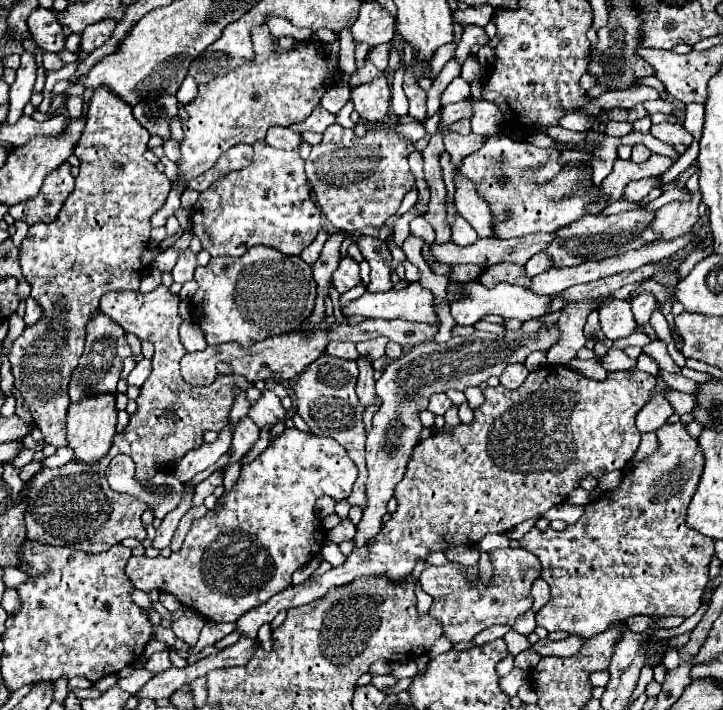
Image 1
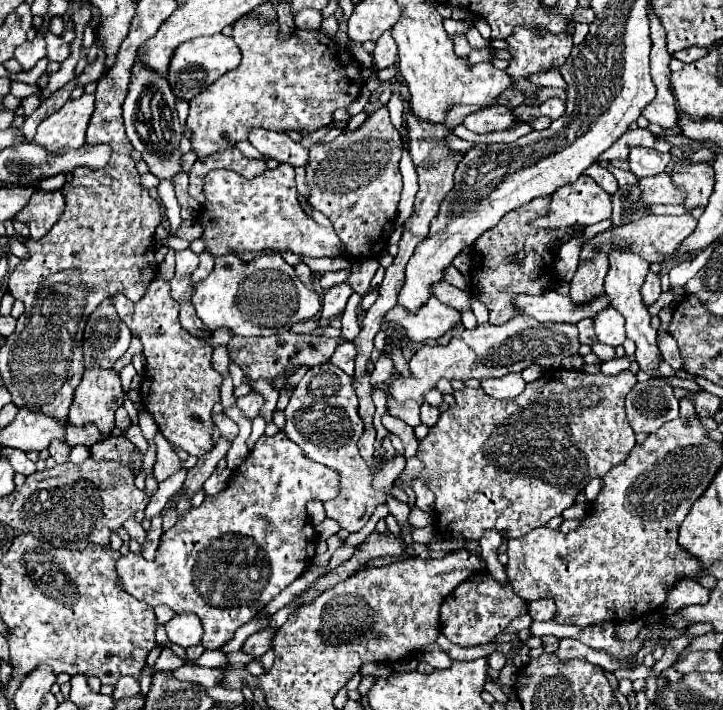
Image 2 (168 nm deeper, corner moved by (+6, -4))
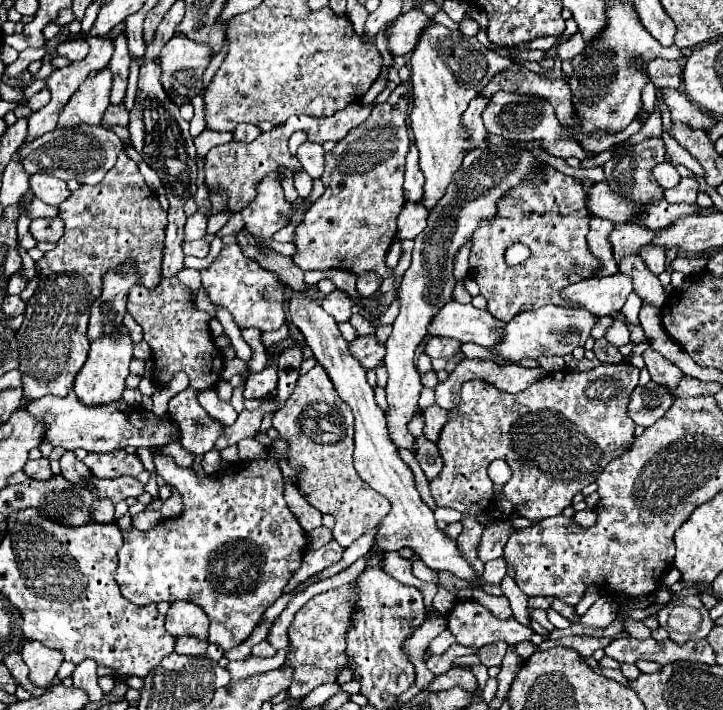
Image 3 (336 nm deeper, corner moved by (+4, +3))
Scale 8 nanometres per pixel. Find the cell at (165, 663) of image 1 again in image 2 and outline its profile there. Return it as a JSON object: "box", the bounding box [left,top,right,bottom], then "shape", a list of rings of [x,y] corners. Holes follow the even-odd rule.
{"box":[154,648,184,672],"shape":[[[164,648],[162,654],[158,656],[156,664],[154,664],[154,670],[156,670],[156,672],[170,672],[170,670],[174,670],[174,668],[180,668],[182,664],[184,664],[182,658],[178,658],[172,650]]]}

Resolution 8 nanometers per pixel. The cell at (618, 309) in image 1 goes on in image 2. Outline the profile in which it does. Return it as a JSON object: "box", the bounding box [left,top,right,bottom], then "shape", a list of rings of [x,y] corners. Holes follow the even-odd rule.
{"box":[594,308,626,346],"shape":[[[604,308],[594,316],[594,328],[600,342],[608,346],[620,346],[626,340],[624,316],[620,316],[614,308]]]}

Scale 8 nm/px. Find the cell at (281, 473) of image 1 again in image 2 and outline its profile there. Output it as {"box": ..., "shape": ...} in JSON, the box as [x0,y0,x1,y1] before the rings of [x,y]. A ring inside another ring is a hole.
{"box":[116,432,340,650],"shape":[[[284,432],[260,436],[246,460],[232,472],[226,490],[214,498],[206,498],[202,506],[180,516],[178,522],[162,534],[162,542],[152,562],[132,552],[128,556],[120,556],[116,572],[122,580],[122,588],[152,608],[166,604],[178,614],[194,612],[204,626],[202,646],[216,650],[312,564],[318,536],[308,520],[306,502],[332,500],[338,492],[340,474],[320,462],[312,462]]]}

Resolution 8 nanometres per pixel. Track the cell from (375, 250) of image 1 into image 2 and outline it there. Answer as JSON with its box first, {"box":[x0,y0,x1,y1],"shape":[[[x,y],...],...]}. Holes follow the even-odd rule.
{"box":[196,164,342,256],"shape":[[[280,164],[278,168],[268,168],[256,178],[244,178],[240,174],[234,174],[232,170],[212,170],[206,176],[204,182],[204,196],[206,202],[202,204],[196,222],[202,226],[202,240],[206,244],[206,252],[212,256],[224,256],[224,254],[234,254],[234,252],[262,252],[266,248],[276,250],[276,252],[294,252],[300,256],[342,256],[342,242],[336,236],[332,228],[322,228],[310,218],[300,202],[298,202],[298,190],[296,190],[296,180],[294,180],[294,166],[290,164]]]}

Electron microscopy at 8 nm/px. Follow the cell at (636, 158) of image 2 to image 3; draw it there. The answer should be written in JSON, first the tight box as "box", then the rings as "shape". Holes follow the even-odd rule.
{"box":[654,161,680,191],"shape":[[[668,161],[660,163],[660,165],[654,169],[654,177],[658,179],[658,183],[660,183],[660,187],[662,187],[664,191],[670,189],[670,187],[676,187],[676,185],[680,183],[678,171],[676,171]]]}

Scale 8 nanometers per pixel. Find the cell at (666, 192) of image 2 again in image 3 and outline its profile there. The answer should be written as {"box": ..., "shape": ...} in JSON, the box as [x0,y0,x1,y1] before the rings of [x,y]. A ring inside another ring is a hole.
{"box":[664,177,698,203],"shape":[[[684,177],[678,187],[664,193],[668,203],[696,203],[696,195],[698,195],[696,177]]]}

